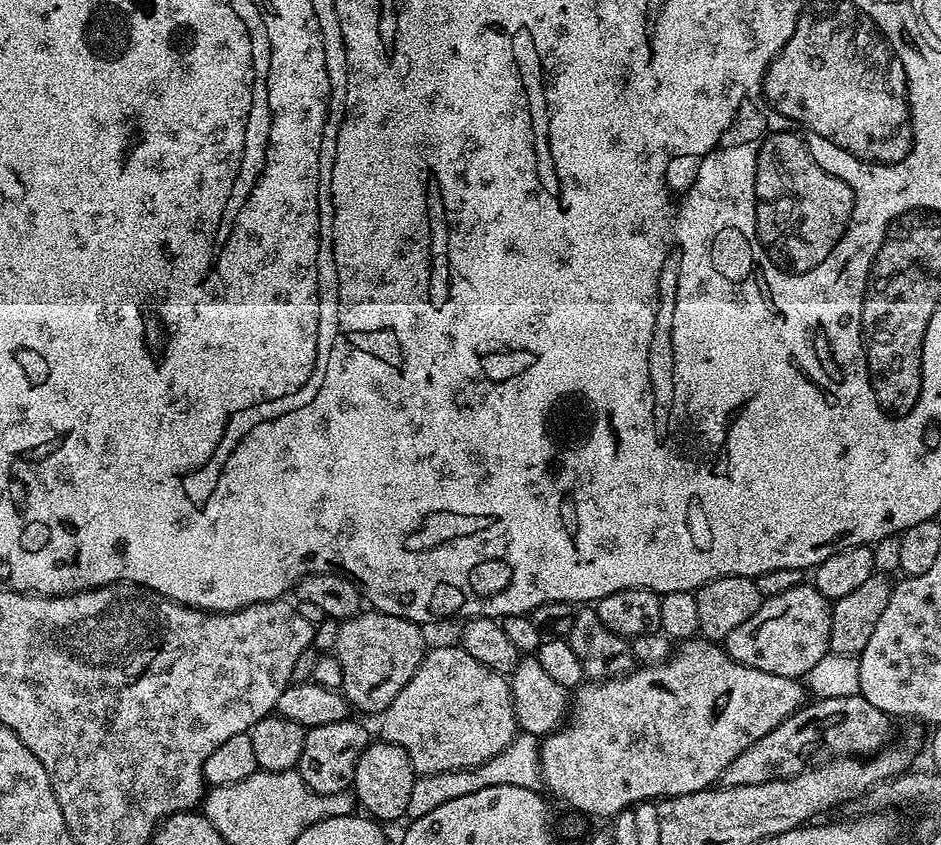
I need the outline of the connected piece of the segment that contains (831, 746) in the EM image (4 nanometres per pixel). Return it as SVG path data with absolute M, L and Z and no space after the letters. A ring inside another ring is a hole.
M861 695L813 699L793 716L774 726L766 738L758 738L754 746L742 750L742 754L724 768L719 783L726 788L758 786L762 782L794 778L807 768L824 764L837 756L871 757L889 741L890 724L890 717L878 710L878 706L870 706Z

